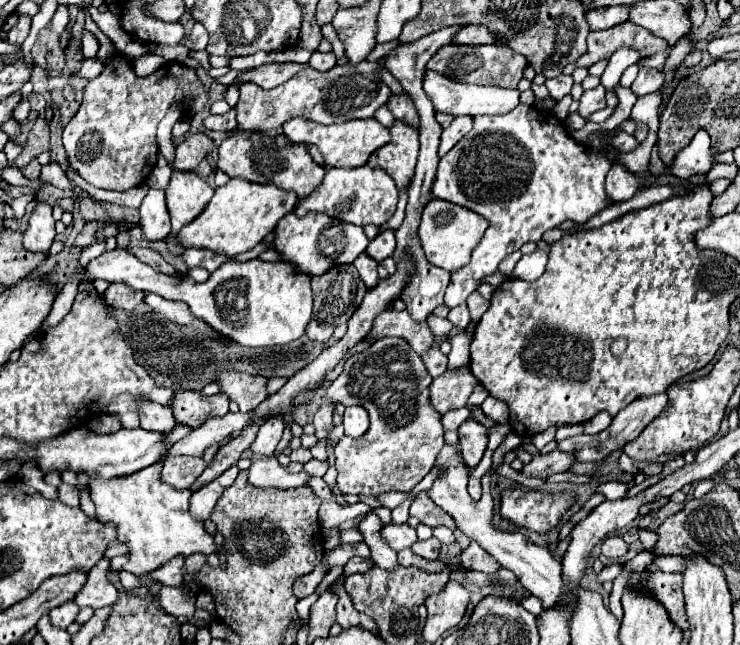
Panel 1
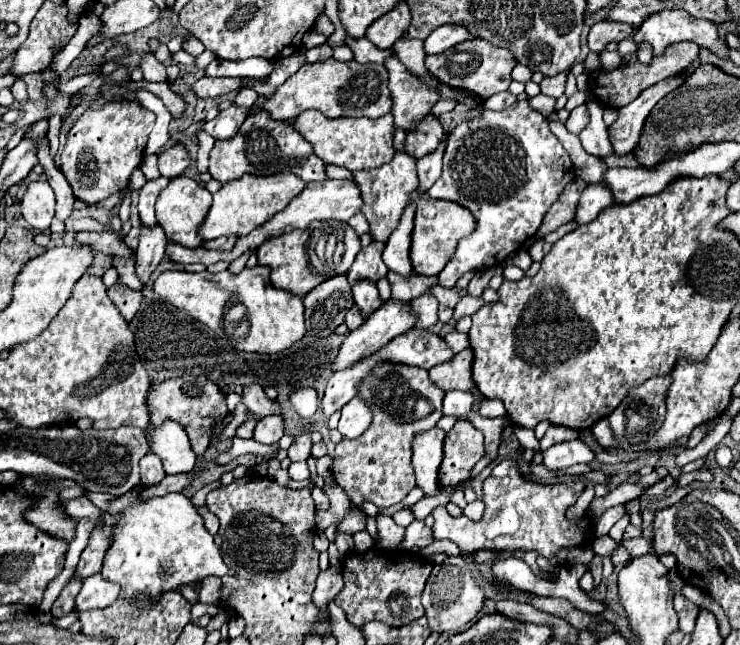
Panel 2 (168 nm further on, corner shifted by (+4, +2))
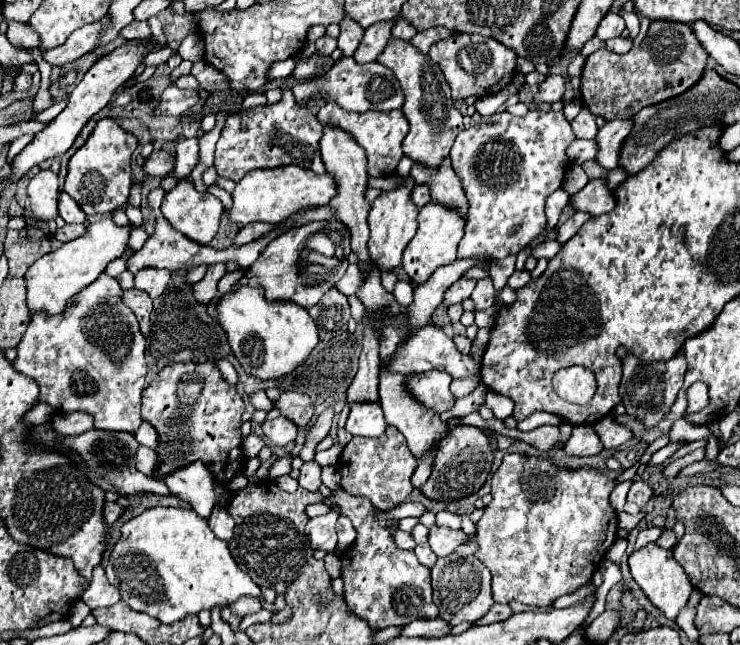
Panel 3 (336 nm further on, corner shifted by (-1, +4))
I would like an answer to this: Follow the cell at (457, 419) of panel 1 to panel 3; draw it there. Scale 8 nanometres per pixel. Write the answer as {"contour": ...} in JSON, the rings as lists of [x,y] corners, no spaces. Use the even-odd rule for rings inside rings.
{"contour":[[[453,380],[451,392],[455,398],[465,398],[475,390],[477,384],[479,384],[479,380]]]}

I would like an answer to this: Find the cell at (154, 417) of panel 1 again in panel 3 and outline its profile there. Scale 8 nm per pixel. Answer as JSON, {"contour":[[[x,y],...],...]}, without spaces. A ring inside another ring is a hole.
{"contour":[[[201,460],[173,470],[171,474],[167,474],[163,478],[163,482],[167,484],[169,492],[187,500],[199,516],[209,518],[209,514],[215,506],[213,476],[209,474],[207,466]]]}

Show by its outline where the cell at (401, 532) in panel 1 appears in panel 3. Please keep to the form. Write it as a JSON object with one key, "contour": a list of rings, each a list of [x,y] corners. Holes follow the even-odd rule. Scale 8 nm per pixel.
{"contour":[[[431,526],[427,542],[431,550],[437,556],[447,556],[451,554],[459,544],[465,542],[465,534],[461,530],[451,530],[451,528],[441,528],[441,526]]]}

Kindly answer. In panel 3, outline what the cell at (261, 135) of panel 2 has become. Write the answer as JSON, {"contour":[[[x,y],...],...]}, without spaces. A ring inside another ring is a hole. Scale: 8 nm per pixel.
{"contour":[[[283,88],[281,92],[283,98],[275,104],[257,106],[245,110],[243,114],[227,118],[221,138],[217,142],[215,168],[219,176],[239,182],[249,170],[277,168],[285,164],[301,164],[315,174],[325,174],[325,164],[319,156],[319,140],[323,136],[323,128],[317,116],[309,108],[297,106],[289,88]]]}

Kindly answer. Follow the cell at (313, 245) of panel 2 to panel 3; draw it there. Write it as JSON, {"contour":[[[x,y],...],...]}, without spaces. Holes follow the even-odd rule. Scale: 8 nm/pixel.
{"contour":[[[341,220],[317,222],[315,226],[305,224],[301,228],[293,228],[285,234],[281,234],[279,238],[275,238],[265,248],[265,252],[255,260],[255,264],[245,272],[243,280],[235,288],[245,284],[245,280],[247,280],[247,284],[261,284],[265,288],[267,300],[291,300],[303,308],[309,308],[309,306],[317,304],[317,300],[329,288],[333,288],[337,284],[337,280],[341,280],[341,276],[345,274],[345,270],[349,266],[349,260],[347,260],[349,254],[351,254],[351,234],[349,234],[349,228]],[[325,234],[331,240],[329,246],[333,248],[333,256],[327,256],[321,252],[321,246],[325,248],[325,244],[323,244]],[[315,236],[319,236],[319,238],[315,238]],[[315,242],[319,242],[321,246],[317,246]]]}

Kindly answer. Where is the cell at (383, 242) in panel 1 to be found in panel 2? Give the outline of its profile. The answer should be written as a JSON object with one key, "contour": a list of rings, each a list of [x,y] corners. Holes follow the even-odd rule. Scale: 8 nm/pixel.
{"contour":[[[372,242],[370,246],[360,250],[356,262],[352,264],[352,270],[348,270],[346,274],[350,286],[354,286],[360,280],[378,282],[380,278],[386,278],[388,266],[382,262],[382,250],[384,250],[382,242]]]}

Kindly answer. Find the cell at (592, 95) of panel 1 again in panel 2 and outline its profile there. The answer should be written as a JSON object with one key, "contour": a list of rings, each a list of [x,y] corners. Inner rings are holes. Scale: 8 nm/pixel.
{"contour":[[[586,104],[574,108],[566,120],[566,130],[572,134],[580,134],[580,130],[584,130],[584,126],[588,126],[588,118],[590,118],[590,114],[588,114]]]}

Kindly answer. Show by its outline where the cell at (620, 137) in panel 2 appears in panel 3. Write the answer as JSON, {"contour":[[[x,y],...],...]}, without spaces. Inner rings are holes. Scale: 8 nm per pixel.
{"contour":[[[623,118],[623,120],[609,120],[603,128],[599,128],[597,134],[597,144],[599,144],[599,152],[597,152],[597,160],[601,166],[613,170],[619,166],[619,152],[621,152],[621,142],[625,142],[625,138],[629,136],[633,128],[633,118]]]}

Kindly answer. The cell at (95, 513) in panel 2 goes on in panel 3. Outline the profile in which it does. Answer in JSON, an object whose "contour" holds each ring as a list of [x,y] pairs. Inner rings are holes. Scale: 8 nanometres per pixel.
{"contour":[[[105,502],[103,506],[103,520],[105,524],[113,524],[113,520],[117,520],[117,516],[121,514],[121,506],[115,502]]]}

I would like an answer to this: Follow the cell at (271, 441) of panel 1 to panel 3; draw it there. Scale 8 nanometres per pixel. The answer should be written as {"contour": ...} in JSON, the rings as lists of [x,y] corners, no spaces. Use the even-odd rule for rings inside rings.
{"contour":[[[277,416],[275,420],[265,420],[261,428],[263,428],[265,438],[277,446],[285,446],[285,444],[293,442],[297,436],[297,426],[291,420],[287,420],[285,416]]]}

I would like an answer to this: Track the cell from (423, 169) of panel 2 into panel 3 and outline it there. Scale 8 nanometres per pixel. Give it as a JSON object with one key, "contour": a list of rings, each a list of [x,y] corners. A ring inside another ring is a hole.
{"contour":[[[417,184],[415,190],[413,190],[413,194],[411,194],[411,198],[413,198],[413,202],[419,208],[425,206],[431,200],[431,188],[429,188],[429,184]]]}

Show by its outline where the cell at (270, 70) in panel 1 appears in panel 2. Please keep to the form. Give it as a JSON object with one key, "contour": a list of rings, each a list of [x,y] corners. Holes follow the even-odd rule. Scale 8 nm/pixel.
{"contour":[[[202,76],[190,88],[198,98],[218,98],[218,96],[224,96],[232,90],[238,90],[242,80],[244,78],[210,78],[210,76]]]}

